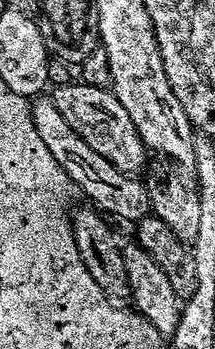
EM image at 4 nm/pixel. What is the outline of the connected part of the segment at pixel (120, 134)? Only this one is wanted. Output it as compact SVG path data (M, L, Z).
M75 80L56 87L52 91L52 97L56 104L56 112L64 116L68 128L72 128L72 132L76 132L76 136L80 136L80 140L84 140L84 144L92 148L92 152L100 152L104 160L108 160L128 175L133 175L138 172L134 170L140 169L142 165L143 169L147 165L146 145L132 124L132 116L128 116L124 104L120 104L113 89L106 86L89 86L84 81Z

